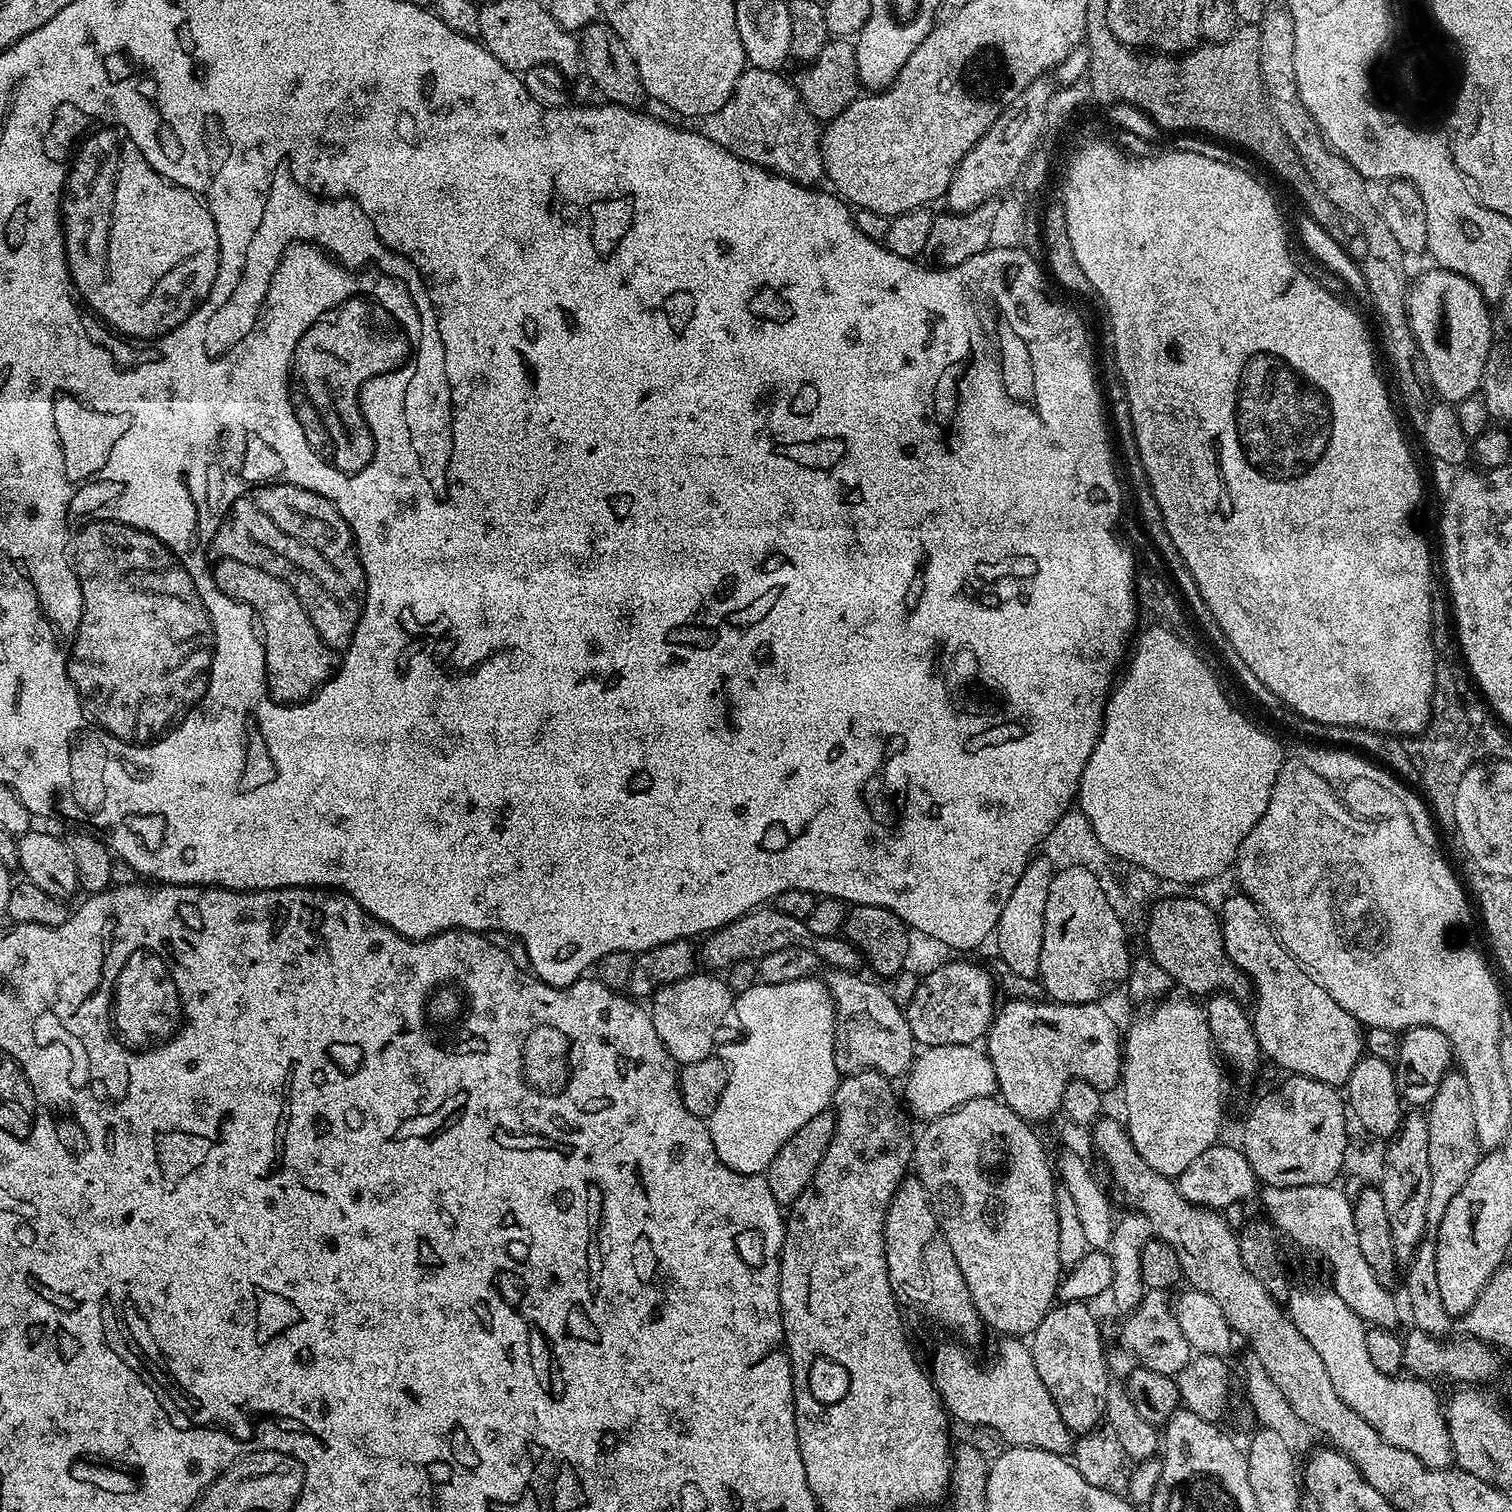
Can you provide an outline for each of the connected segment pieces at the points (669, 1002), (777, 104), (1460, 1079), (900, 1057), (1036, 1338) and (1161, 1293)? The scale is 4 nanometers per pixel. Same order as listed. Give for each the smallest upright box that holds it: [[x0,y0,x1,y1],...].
[[650,974,734,1065],[718,67,825,185],[1426,1070,1482,1226],[828,971,914,1078],[1030,1300,1110,1434],[1120,1288,1194,1378]]

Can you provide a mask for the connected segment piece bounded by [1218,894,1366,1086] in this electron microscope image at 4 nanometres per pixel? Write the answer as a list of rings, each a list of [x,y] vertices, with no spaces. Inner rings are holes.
[[[1237,894],[1224,904],[1224,909],[1219,909],[1218,915],[1222,921],[1224,945],[1226,954],[1244,972],[1250,981],[1251,991],[1256,996],[1256,1005],[1250,1008],[1252,1029],[1260,1043],[1261,1053],[1268,1056],[1280,1068],[1285,1068],[1285,1073],[1294,1076],[1314,1078],[1318,1082],[1326,1082],[1333,1086],[1347,1085],[1354,1066],[1366,1052],[1366,1036],[1362,1026],[1326,990],[1319,984],[1298,961],[1293,958],[1281,944],[1276,933],[1272,931],[1271,924],[1264,918],[1260,907],[1250,897]]]

